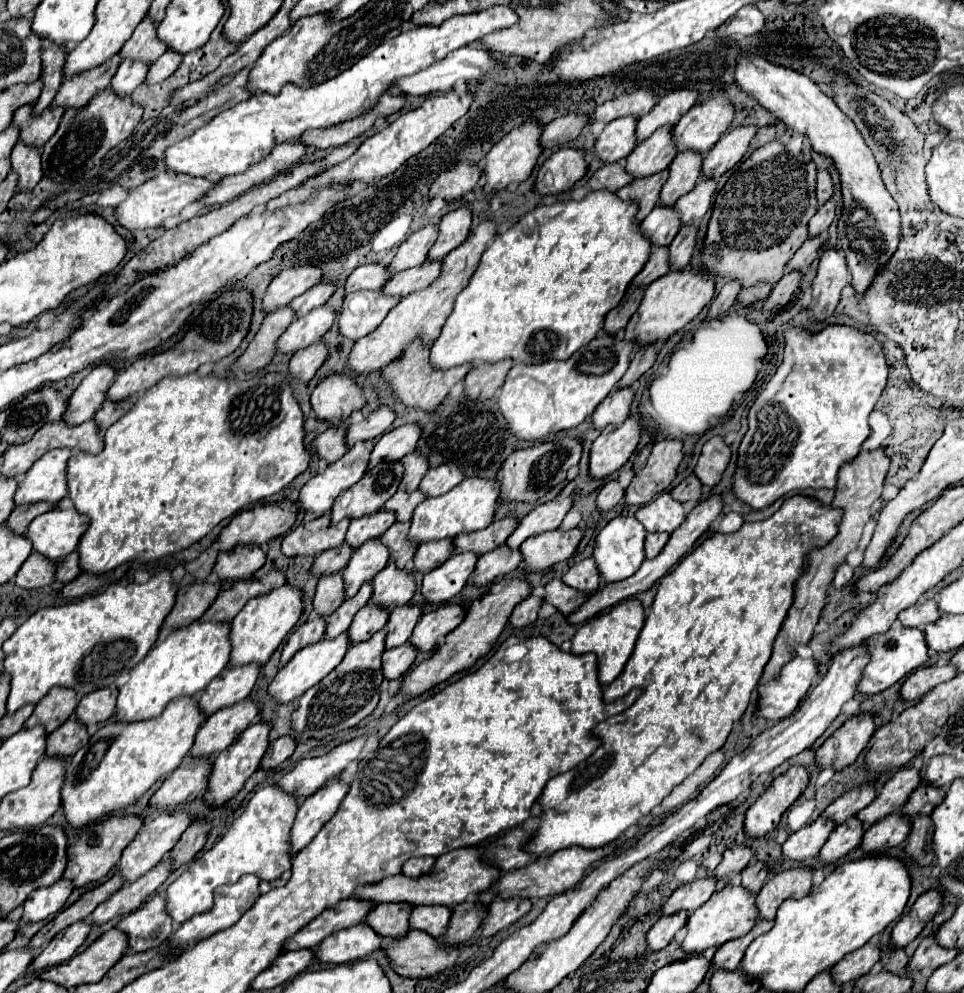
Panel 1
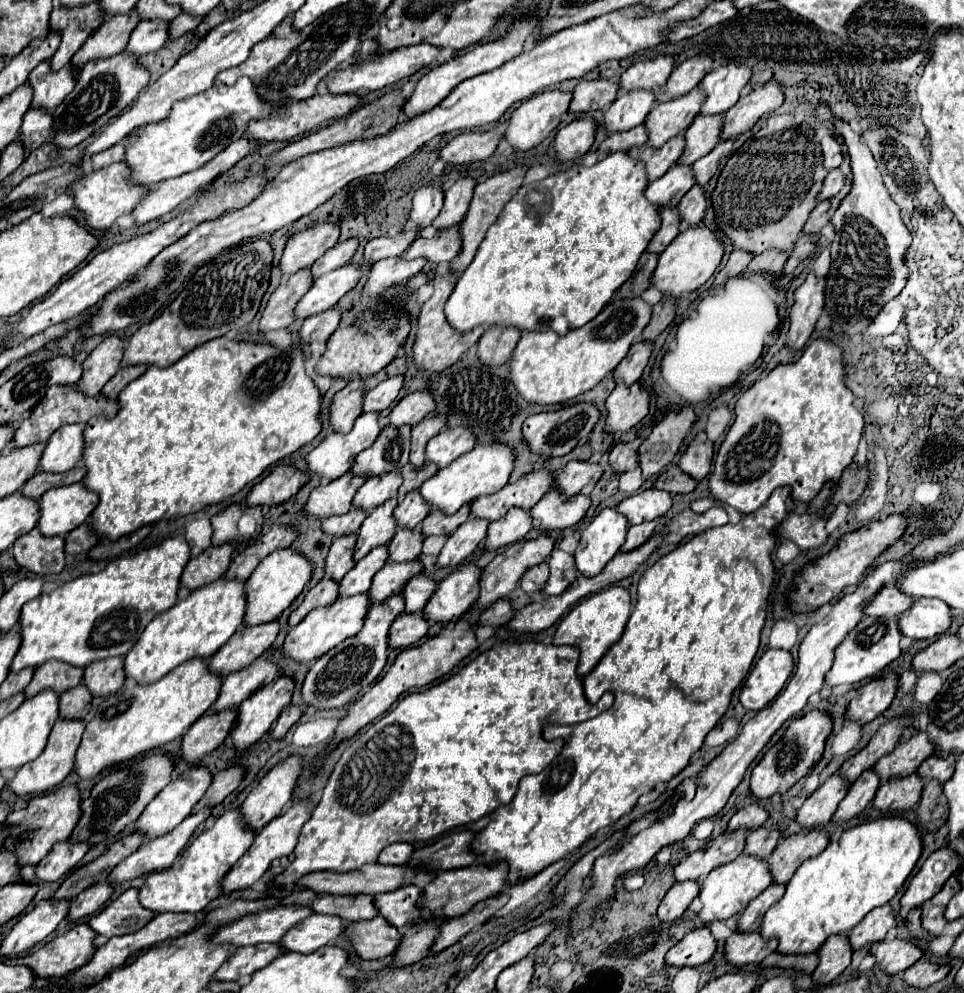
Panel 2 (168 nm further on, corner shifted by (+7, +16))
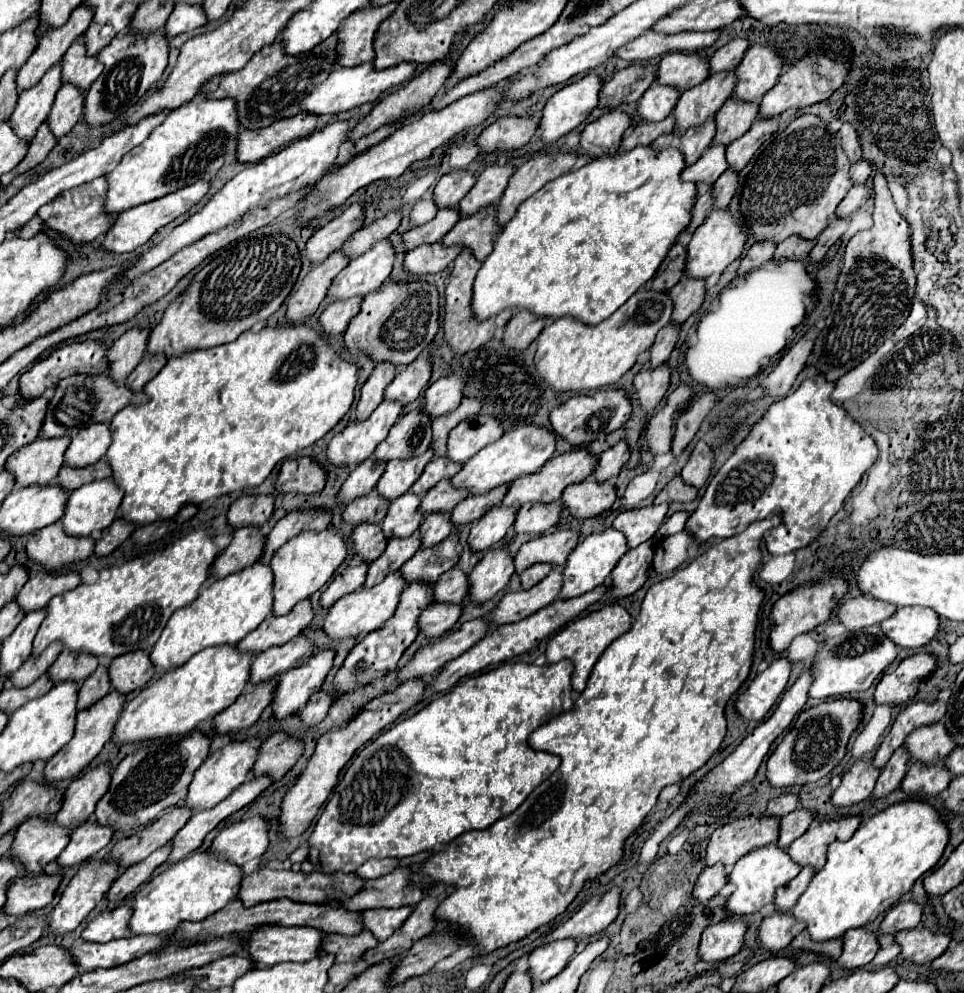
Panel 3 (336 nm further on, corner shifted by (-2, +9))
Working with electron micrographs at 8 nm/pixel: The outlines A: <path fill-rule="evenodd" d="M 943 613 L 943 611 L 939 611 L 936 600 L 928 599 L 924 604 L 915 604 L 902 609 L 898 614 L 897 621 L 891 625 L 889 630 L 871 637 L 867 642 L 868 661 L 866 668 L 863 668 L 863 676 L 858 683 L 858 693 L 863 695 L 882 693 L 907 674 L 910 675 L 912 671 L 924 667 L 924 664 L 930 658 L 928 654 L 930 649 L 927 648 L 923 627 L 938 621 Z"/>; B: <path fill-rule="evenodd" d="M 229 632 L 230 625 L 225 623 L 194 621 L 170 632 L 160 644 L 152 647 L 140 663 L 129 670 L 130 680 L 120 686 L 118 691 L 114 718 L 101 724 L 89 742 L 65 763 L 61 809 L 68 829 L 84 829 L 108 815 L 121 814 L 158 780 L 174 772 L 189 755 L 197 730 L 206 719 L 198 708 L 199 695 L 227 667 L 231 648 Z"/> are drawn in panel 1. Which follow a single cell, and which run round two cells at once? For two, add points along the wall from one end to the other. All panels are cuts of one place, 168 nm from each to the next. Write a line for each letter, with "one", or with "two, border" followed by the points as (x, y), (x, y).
A: two, border (897, 621), (907, 626), (922, 629)
B: two, border (198, 695), (179, 696), (159, 715), (149, 719), (124, 723), (114, 718)

